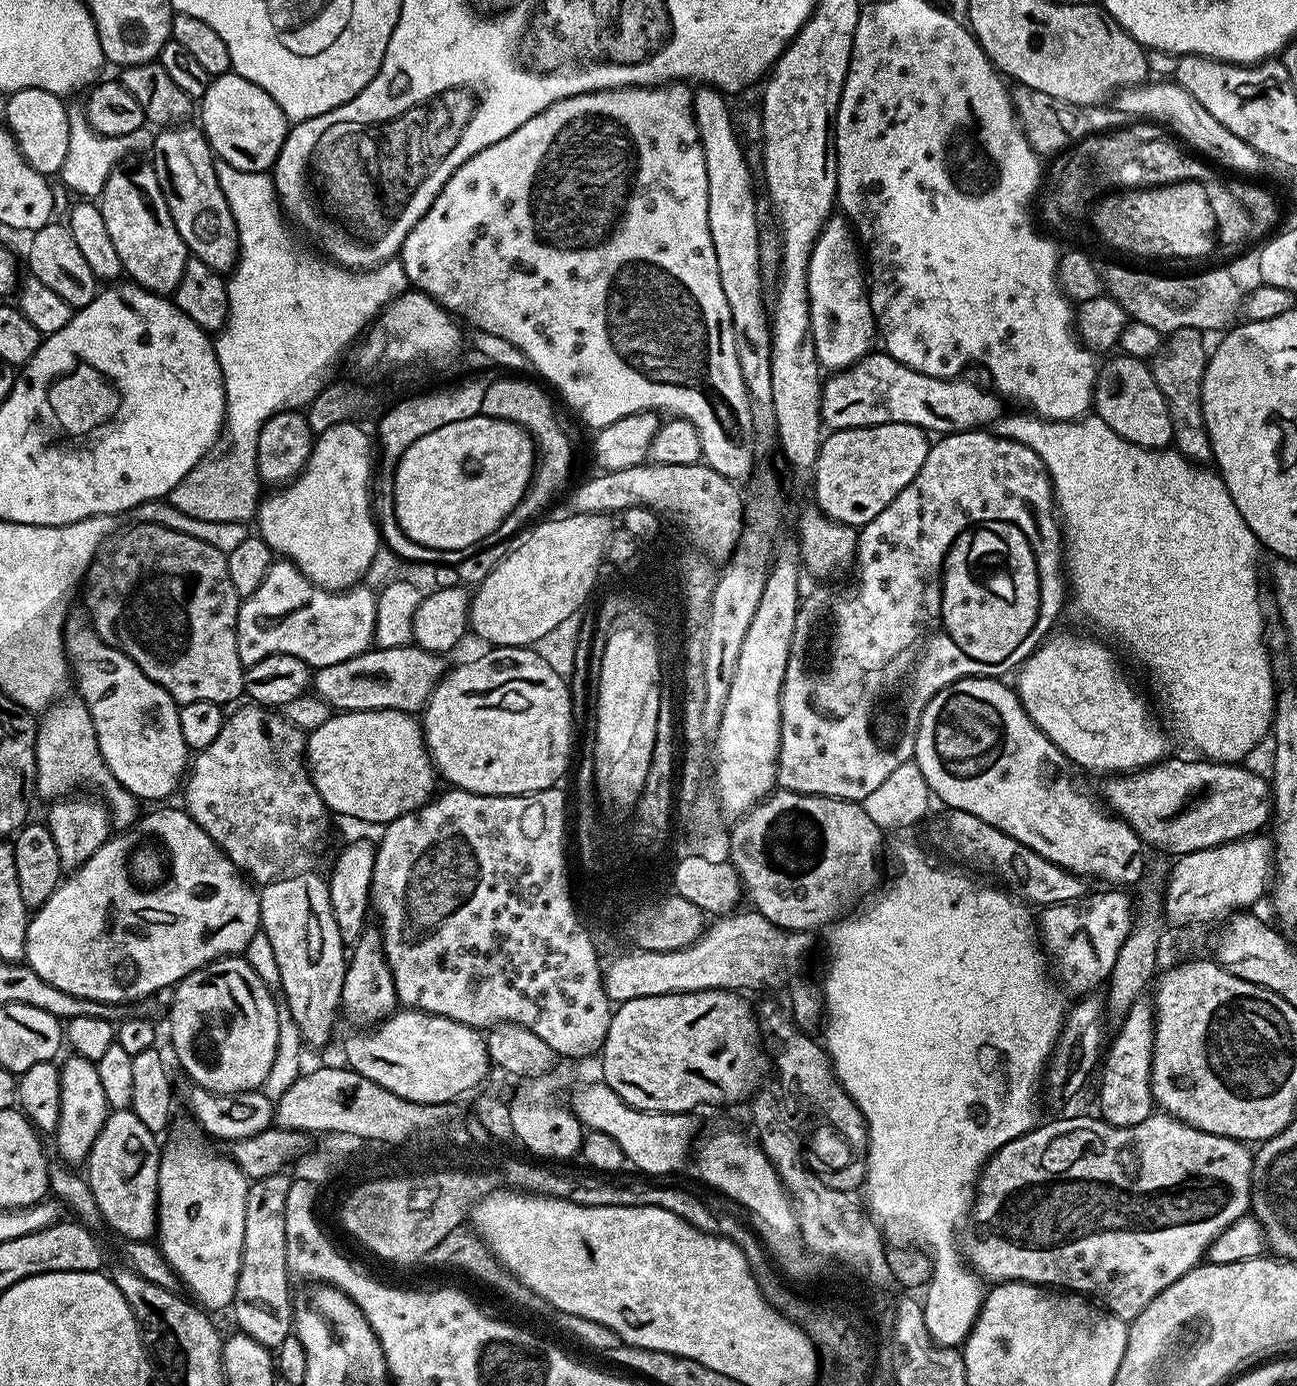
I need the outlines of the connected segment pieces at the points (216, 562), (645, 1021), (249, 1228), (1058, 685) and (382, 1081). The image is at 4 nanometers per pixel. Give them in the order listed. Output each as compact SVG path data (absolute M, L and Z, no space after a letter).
M136 522L133 528L128 528L124 533L113 535L105 547L97 552L88 568L88 574L82 581L82 596L84 592L83 607L88 609L88 616L92 620L96 632L107 644L115 645L131 658L134 663L162 690L166 690L176 701L177 705L190 702L214 702L221 706L228 706L231 700L241 699L244 696L244 665L238 658L238 638L236 637L236 619L242 603L242 597L234 590L234 582L230 582L228 573L228 557L219 552L214 546L194 538L190 534L182 534L178 530L163 528L160 524Z
M711 988L710 990L702 990L701 992L679 992L678 994L662 994L661 996L647 996L646 998L634 998L633 1000L623 1001L613 1011L612 1021L610 1022L609 1032L606 1034L604 1040L604 1045L602 1051L599 1053L598 1060L600 1060L600 1068L604 1071L604 1076L602 1076L603 1083L610 1086L610 1090L614 1090L614 1094L618 1094L618 1098L622 1098L622 1102L626 1102L630 1106L634 1106L638 1110L646 1110L647 1112L687 1112L689 1114L695 1113L697 1110L695 1108L700 1108L703 1104L736 1104L739 1100L747 1101L749 1097L753 1095L761 1087L760 1084L764 1080L764 1075L768 1072L768 1066L770 1070L770 1056L768 1058L767 1054L760 1049L760 1036L762 1037L761 1025L758 1023L757 1013L754 1008L747 1004L743 1000L741 993L736 990L729 990L726 988Z
M281 1170L261 1180L251 1181L246 1194L246 1234L242 1234L242 1262L238 1270L236 1293L230 1313L236 1319L235 1327L254 1342L275 1350L294 1332L294 1292L288 1289L290 1273L286 1262L286 1194L290 1194L293 1177Z
M1058 632L1049 635L1036 651L1031 652L1015 673L1016 696L1038 730L1042 730L1077 769L1085 768L1088 772L1131 774L1161 763L1169 755L1168 736L1156 721L1147 698L1132 685L1115 654L1103 644L1105 641L1095 640L1084 632Z
M397 1010L388 1017L387 1020L381 1020L379 1025L373 1027L363 1036L363 1031L356 1030L352 1037L344 1044L344 1056L347 1067L352 1071L362 1074L362 1078L370 1078L370 1082L378 1082L378 1086L382 1086L386 1090L390 1090L390 1094L398 1094L398 1098L406 1098L410 1102L418 1102L419 1104L451 1104L463 1092L468 1092L471 1088L476 1088L484 1080L484 1075L490 1069L490 1061L488 1059L488 1042L487 1039L477 1029L471 1028L470 1025L464 1025L462 1022L451 1020L445 1016L435 1016L429 1012L418 1012L415 1010Z

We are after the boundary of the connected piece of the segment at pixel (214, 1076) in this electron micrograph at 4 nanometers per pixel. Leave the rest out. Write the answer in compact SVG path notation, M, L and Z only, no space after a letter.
M240 954L210 962L175 985L171 993L172 1009L168 1012L168 1036L177 1062L184 1067L193 1085L218 1094L263 1089L266 1074L274 1066L274 1050L278 1050L278 1000L272 997L272 992Z

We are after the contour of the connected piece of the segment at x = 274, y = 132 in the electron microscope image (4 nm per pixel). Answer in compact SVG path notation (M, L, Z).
M231 70L215 77L204 90L204 101L198 104L198 116L200 112L199 123L213 153L225 165L238 170L268 172L275 165L290 127L290 121L278 102L274 102L262 86Z

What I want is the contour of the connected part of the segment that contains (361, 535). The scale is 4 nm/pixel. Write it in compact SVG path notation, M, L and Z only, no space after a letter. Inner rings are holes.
M349 422L347 424L336 424L330 430L326 430L325 432L319 433L319 435L315 437L314 443L312 445L312 453L310 454L310 458L308 459L308 465L305 466L304 469L302 469L299 476L297 476L296 479L291 481L291 483L289 483L287 486L281 487L279 490L273 491L276 492L273 494L273 496L265 495L258 505L258 521L260 520L260 528L258 528L258 535L261 536L267 542L267 544L272 547L273 553L275 553L277 557L292 561L292 563L296 565L296 569L298 569L299 572L302 573L307 580L309 580L310 582L314 582L318 585L319 588L327 588L330 592L343 592L345 588L351 588L353 586L359 585L361 581L363 581L365 577L367 577L370 562L372 562L372 559L374 559L375 552L378 551L380 546L382 545L381 533L378 531L378 524L377 521L374 519L373 505L370 503L370 485L373 483L374 477L374 465L372 466L372 444L374 448L374 440L372 436L371 438L368 437L367 434L364 433L358 425L359 423L356 422Z

